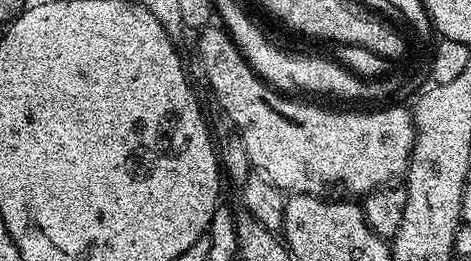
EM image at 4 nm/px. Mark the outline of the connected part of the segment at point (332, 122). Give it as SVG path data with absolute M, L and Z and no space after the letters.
M226 29L222 34L217 34L217 74L213 74L213 70L203 70L203 74L218 104L225 109L226 116L237 125L236 133L245 146L250 167L260 171L278 190L290 195L320 195L328 186L342 186L353 194L368 196L386 184L396 183L406 177L409 158L413 155L413 141L417 135L412 113L408 109L389 104L384 108L369 108L373 109L369 111L355 110L359 108L328 110L325 106L316 106L313 103L316 101L300 102L300 97L286 96L273 89L253 70Z

